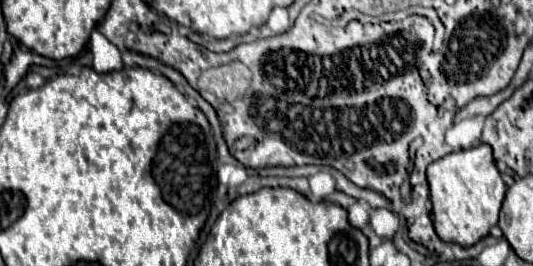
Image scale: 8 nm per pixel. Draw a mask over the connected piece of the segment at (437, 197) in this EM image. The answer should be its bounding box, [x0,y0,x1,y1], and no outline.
[427,144,507,248]

